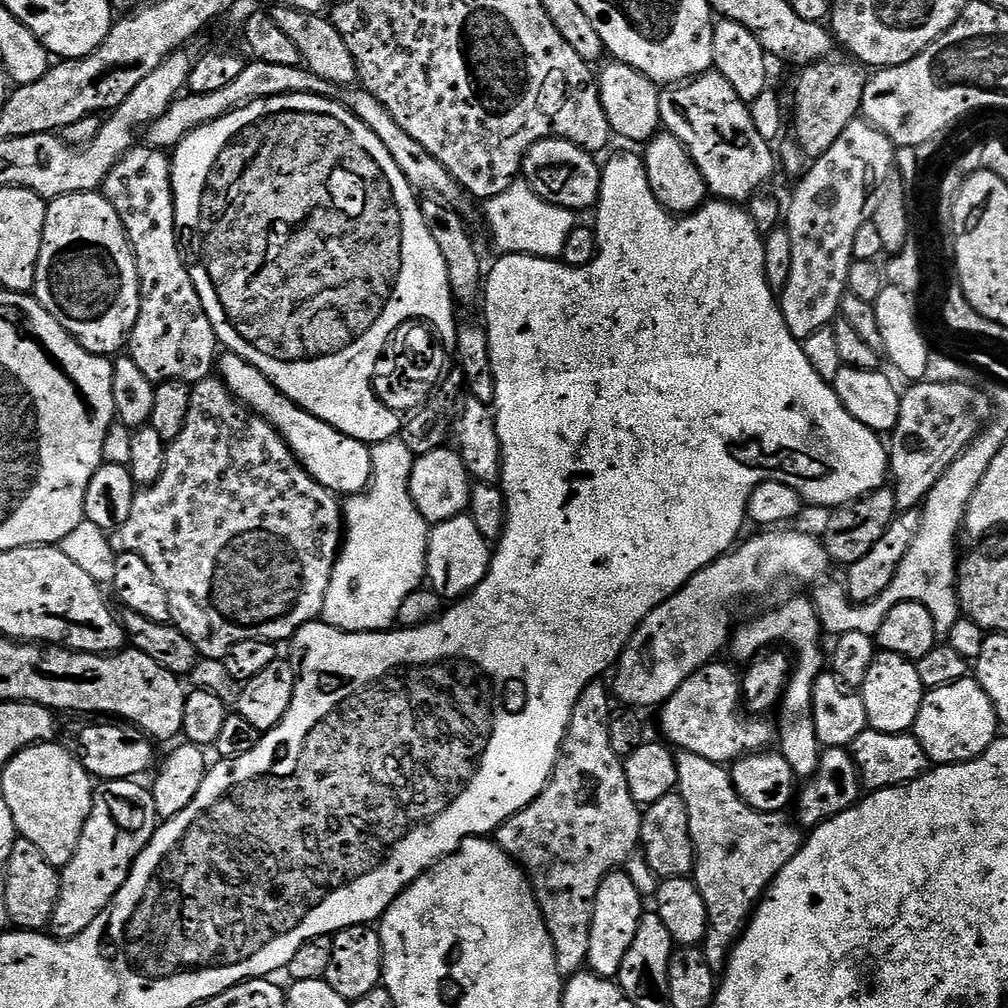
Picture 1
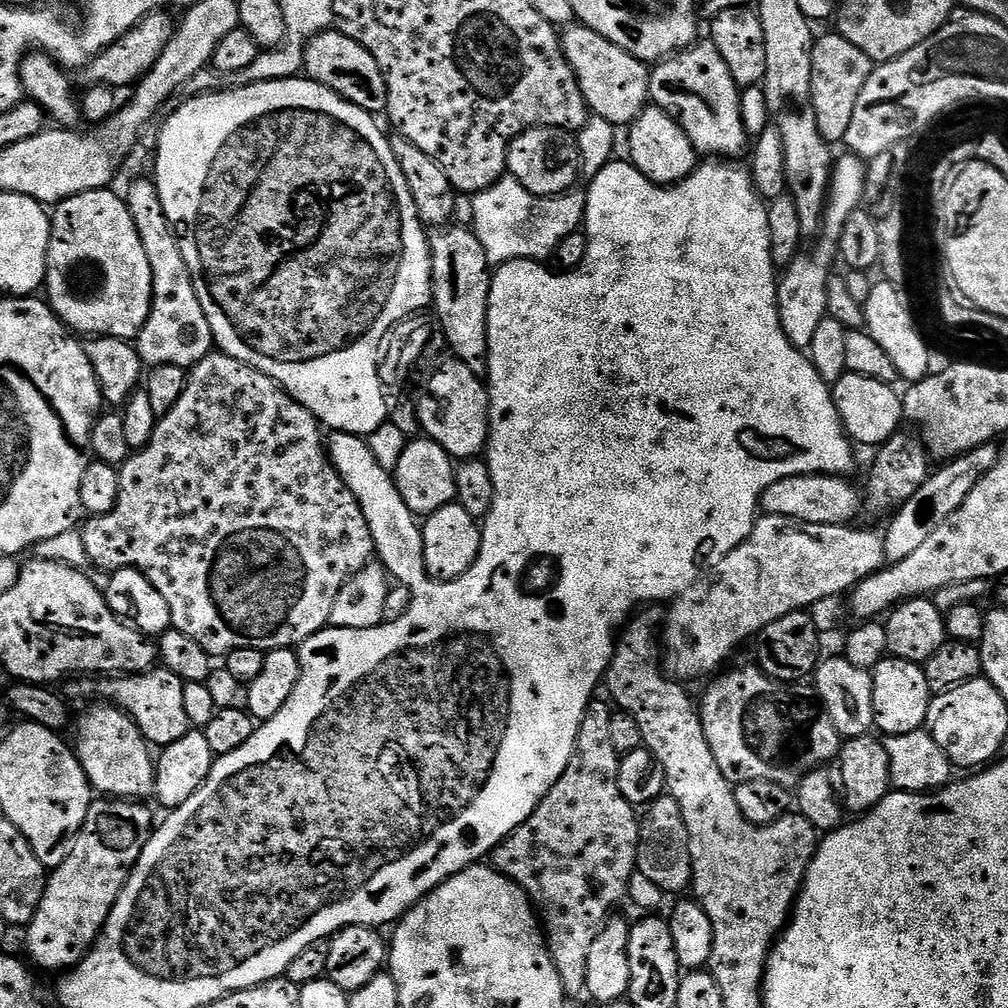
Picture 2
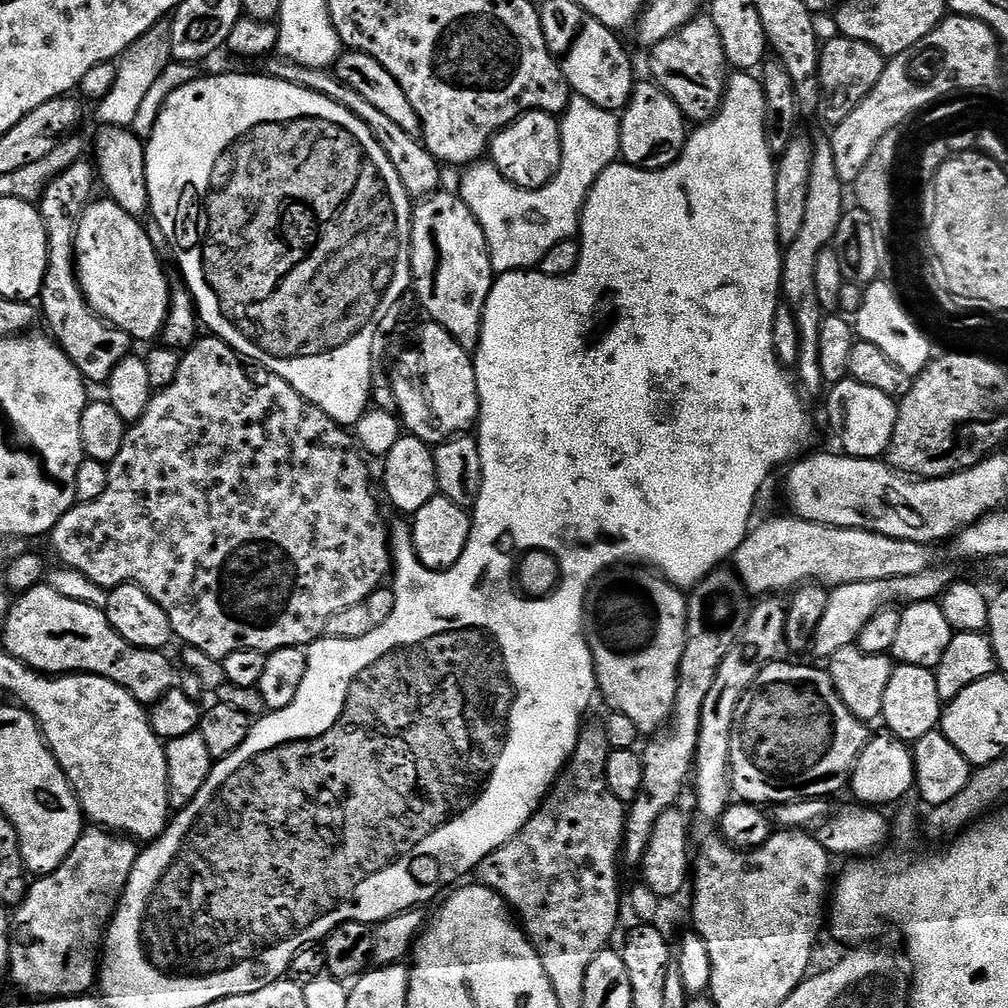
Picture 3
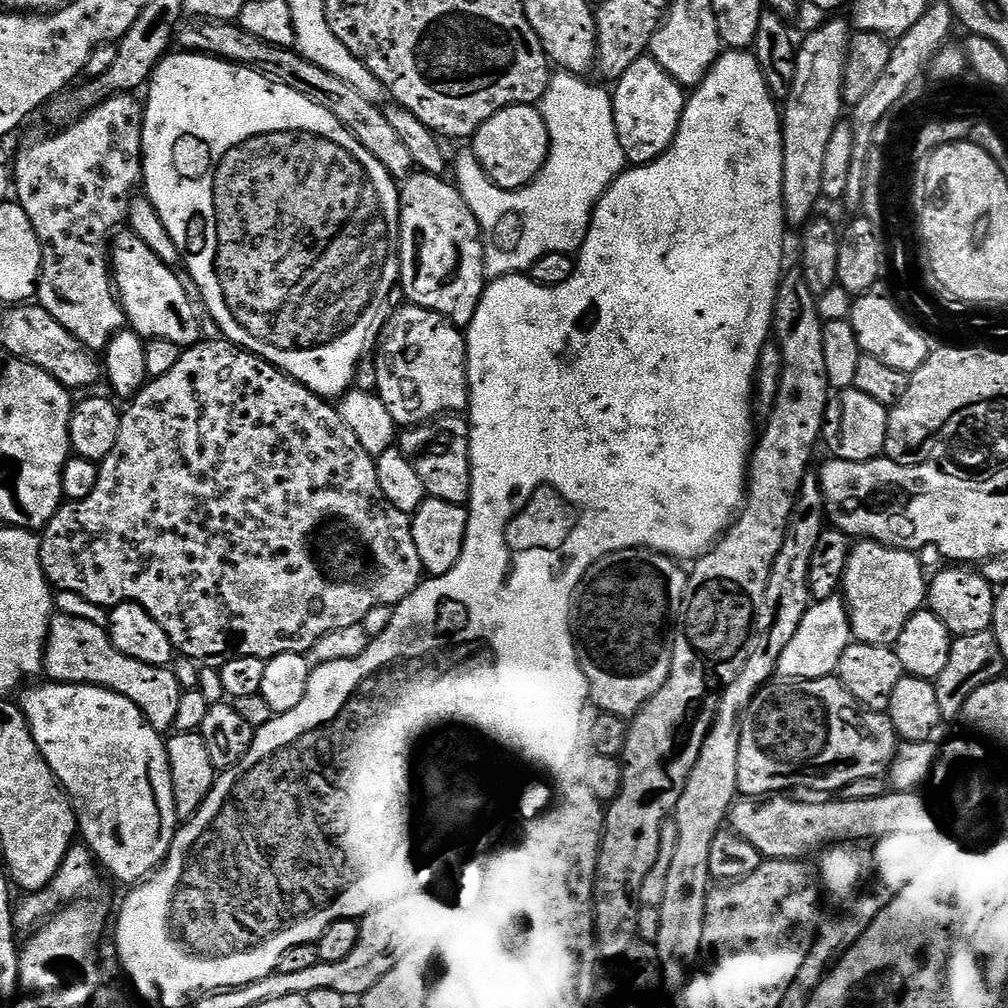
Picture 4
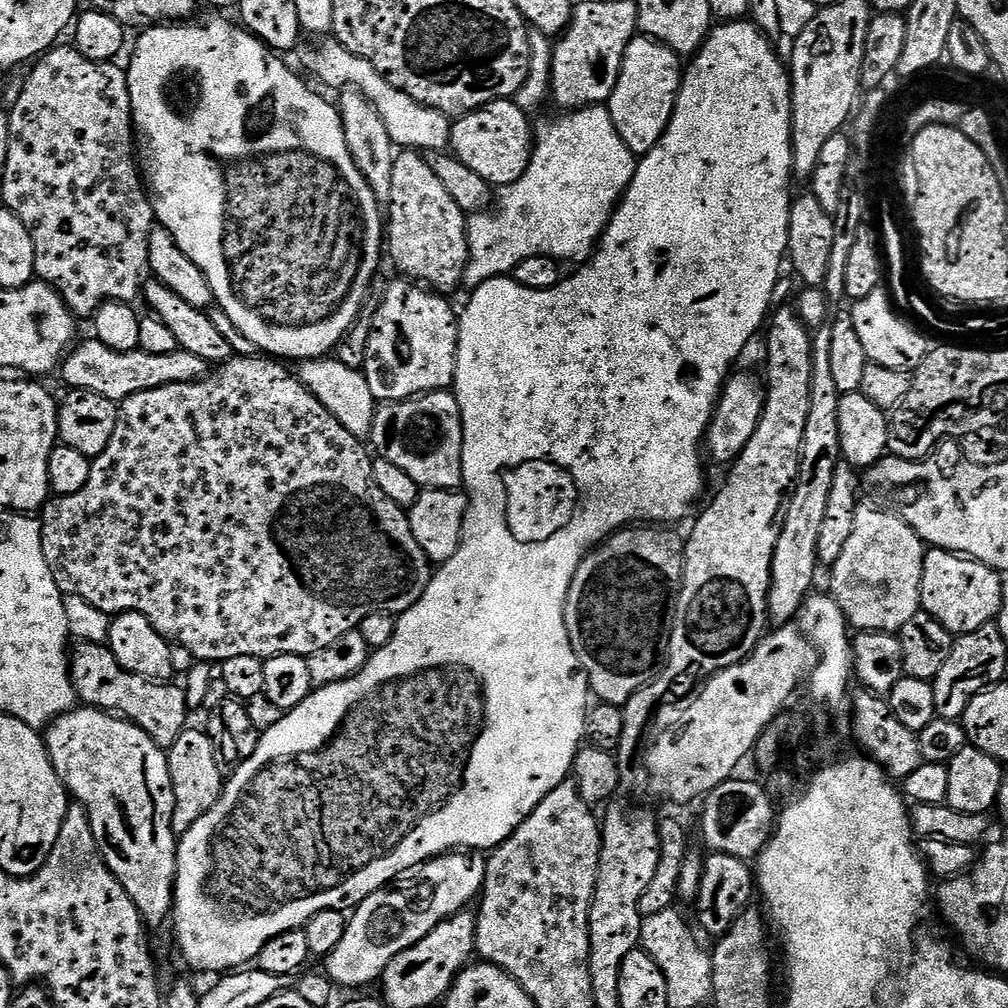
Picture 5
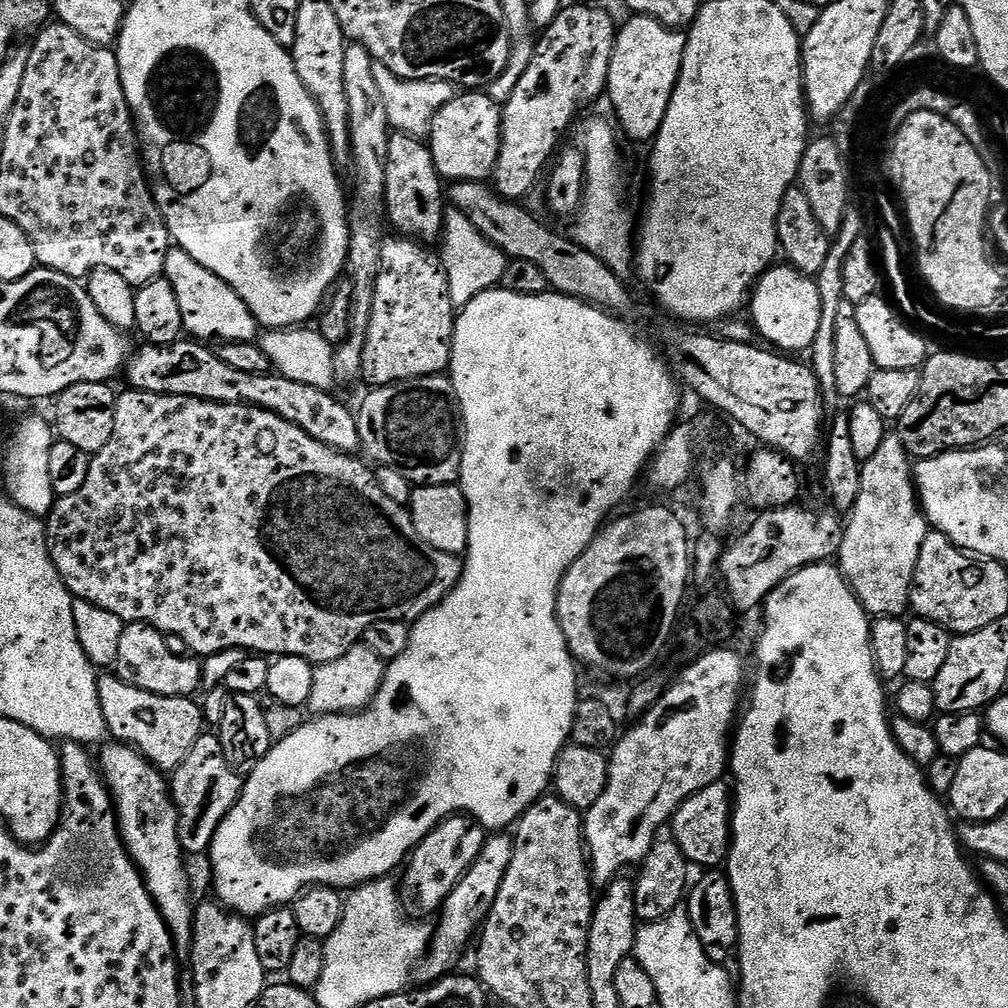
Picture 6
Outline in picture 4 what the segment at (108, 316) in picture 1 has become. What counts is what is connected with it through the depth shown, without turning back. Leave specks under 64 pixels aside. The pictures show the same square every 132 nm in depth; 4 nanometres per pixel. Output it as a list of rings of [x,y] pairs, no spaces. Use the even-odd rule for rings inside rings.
[[[131,230],[121,231],[115,237],[110,248],[110,272],[127,327],[131,331],[144,337],[145,341],[174,342],[182,350],[200,343],[200,320],[184,289],[185,281],[180,281],[172,273],[175,271],[164,264],[162,258],[158,258],[158,254],[154,254],[154,250],[150,250],[150,246],[146,246],[146,242],[142,242],[142,238],[135,236]]]

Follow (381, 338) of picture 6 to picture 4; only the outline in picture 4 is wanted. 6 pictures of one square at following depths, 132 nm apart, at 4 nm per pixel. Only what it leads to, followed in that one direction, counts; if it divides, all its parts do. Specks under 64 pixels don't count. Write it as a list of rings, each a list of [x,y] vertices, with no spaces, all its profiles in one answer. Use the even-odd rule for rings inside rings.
[[[405,303],[401,312],[392,316],[392,325],[375,353],[378,382],[376,392],[390,410],[397,426],[415,426],[445,414],[460,414],[468,407],[468,346],[461,329],[455,328],[442,314]]]

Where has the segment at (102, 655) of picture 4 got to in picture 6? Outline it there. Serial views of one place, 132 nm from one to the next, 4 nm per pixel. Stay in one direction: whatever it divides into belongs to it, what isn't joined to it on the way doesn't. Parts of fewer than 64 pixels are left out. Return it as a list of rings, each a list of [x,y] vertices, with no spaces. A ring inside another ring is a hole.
[[[115,674],[101,675],[96,685],[108,736],[146,757],[161,774],[176,772],[186,754],[194,750],[194,742],[205,735],[204,710],[195,699],[187,696],[155,696],[130,686]]]

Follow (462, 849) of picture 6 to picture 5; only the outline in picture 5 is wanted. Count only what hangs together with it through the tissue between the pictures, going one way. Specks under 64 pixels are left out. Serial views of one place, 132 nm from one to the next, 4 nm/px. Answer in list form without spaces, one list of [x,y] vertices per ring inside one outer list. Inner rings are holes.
[[[476,850],[446,852],[423,865],[411,877],[413,880],[409,888],[389,886],[370,894],[348,916],[342,942],[338,942],[335,950],[323,961],[324,975],[341,989],[364,988],[375,980],[377,983],[383,977],[386,966],[390,966],[398,954],[422,942],[426,934],[444,920],[451,920],[465,911],[468,903],[472,899],[473,903],[483,893],[487,865],[487,859]]]

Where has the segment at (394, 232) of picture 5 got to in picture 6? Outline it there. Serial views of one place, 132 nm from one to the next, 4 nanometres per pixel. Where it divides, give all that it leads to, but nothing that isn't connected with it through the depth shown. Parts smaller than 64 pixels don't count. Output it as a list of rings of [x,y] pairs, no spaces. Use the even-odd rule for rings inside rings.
[[[398,131],[389,135],[384,201],[388,206],[387,223],[391,227],[393,224],[400,231],[397,233],[417,242],[441,239],[446,211],[446,188],[440,172],[434,166],[432,152],[421,137],[408,136]]]

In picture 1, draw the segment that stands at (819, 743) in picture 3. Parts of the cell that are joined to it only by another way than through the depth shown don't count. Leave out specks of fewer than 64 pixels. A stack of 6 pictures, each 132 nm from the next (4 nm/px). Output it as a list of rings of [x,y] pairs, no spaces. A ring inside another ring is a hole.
[[[713,662],[702,666],[662,705],[660,712],[660,728],[664,731],[663,739],[675,749],[698,754],[698,758],[706,758],[715,764],[731,765],[742,756],[751,756],[754,752],[762,752],[773,747],[778,732],[768,718],[753,718],[742,711],[741,677],[731,668],[733,665]]]

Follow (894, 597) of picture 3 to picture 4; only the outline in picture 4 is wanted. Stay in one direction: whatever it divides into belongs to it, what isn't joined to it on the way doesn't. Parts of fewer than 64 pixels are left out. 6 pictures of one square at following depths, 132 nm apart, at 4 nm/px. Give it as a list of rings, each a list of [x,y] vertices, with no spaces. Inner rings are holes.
[[[839,595],[817,600],[805,610],[805,616],[798,623],[798,630],[778,658],[776,676],[785,680],[817,680],[833,675],[840,661],[840,655],[853,643],[852,624],[848,621],[848,606]]]

